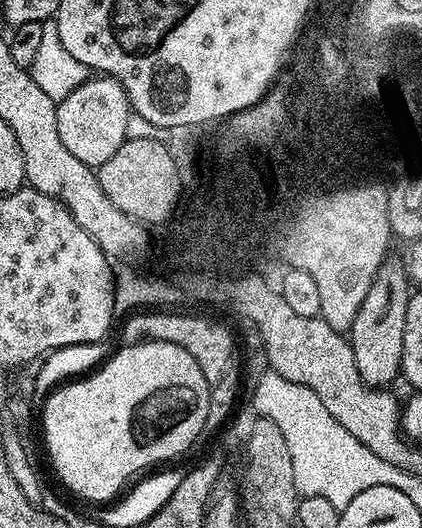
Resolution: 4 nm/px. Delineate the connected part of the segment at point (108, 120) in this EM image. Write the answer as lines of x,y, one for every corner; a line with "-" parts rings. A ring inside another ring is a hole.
85,83
70,95
66,95
66,99
62,99
57,104
56,114
58,115
58,135
62,138
66,151
70,151
70,155
82,159
82,163
99,167
102,163
106,163
106,159
111,159
114,151
118,151
118,147
122,147
122,143
128,140
128,119
133,116
134,110
128,104
128,97
119,85
115,83
92,84

